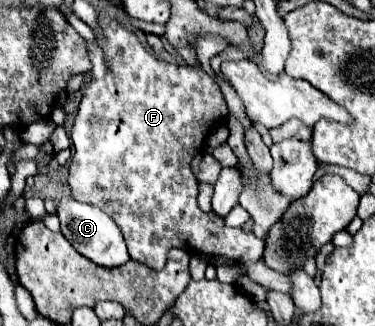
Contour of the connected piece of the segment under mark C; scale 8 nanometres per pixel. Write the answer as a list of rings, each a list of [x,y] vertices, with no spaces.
[[[60,200],[58,202],[58,218],[60,218],[64,238],[88,260],[92,260],[100,266],[106,266],[106,268],[114,268],[114,266],[120,266],[122,262],[130,260],[122,232],[118,230],[114,220],[102,208],[82,204],[76,200],[74,202],[72,200]]]

